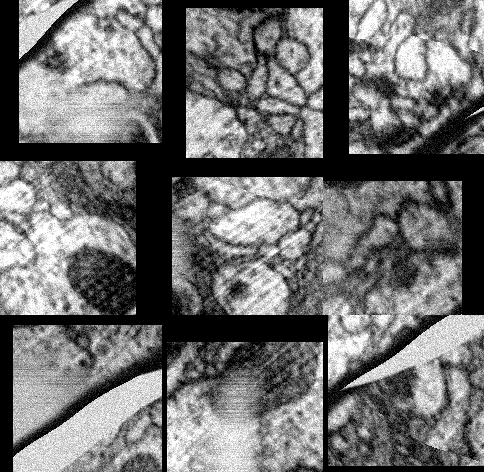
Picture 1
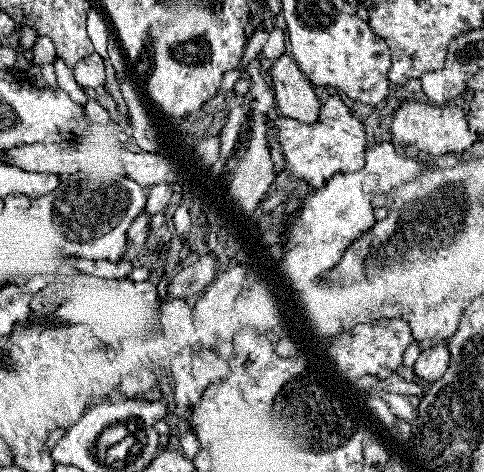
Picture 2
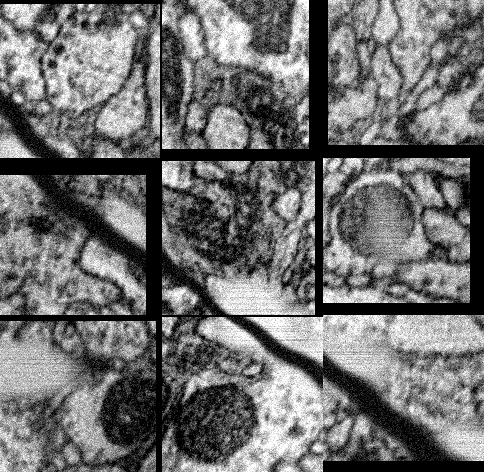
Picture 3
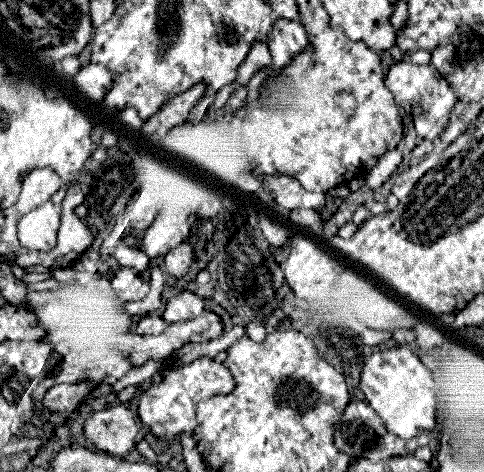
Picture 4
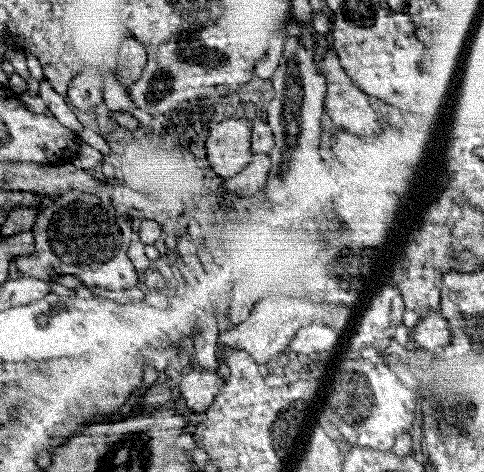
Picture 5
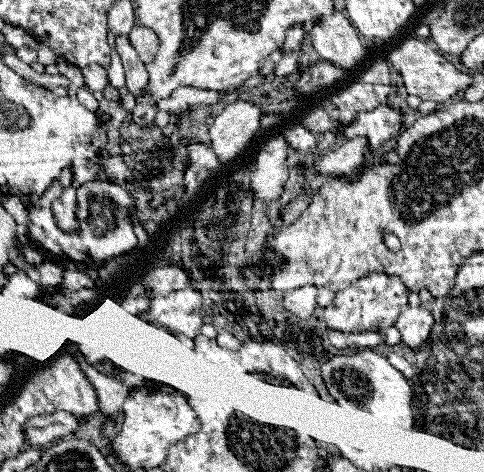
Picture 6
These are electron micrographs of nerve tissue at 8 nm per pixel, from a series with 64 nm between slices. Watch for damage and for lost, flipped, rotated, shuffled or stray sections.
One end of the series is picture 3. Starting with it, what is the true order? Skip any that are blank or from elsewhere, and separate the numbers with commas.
3, 5, 2, 6, 1, 4

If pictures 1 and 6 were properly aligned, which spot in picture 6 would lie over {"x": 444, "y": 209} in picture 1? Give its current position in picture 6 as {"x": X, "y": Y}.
{"x": 343, "y": 13}

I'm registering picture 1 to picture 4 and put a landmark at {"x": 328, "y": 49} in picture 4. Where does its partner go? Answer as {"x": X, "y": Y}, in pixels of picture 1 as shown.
{"x": 456, "y": 231}

